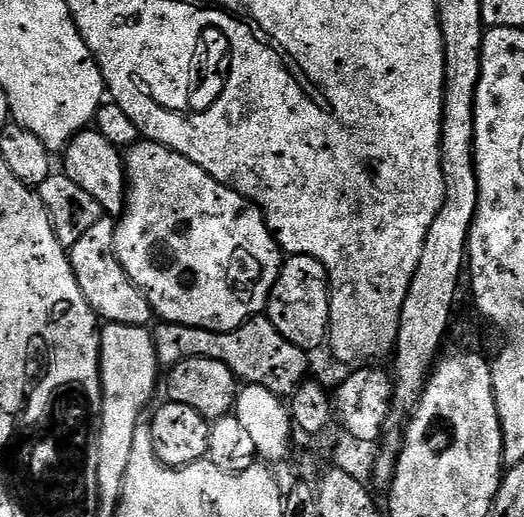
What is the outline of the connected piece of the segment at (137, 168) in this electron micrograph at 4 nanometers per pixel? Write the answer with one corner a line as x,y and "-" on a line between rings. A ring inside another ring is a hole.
149,140
139,141
125,151
124,175
124,209
114,227
114,254
118,257
118,262
124,268
124,272
130,277
130,283
142,293
150,305
151,311
157,317
159,314
159,319
162,322
175,322
205,330
234,330
237,326
244,325
245,322
249,322
251,318
261,315
265,311
270,290
274,286
274,281
278,279
280,251
274,235
266,227
262,211
253,202
247,202
243,194
237,194
232,187
218,182
208,172
204,172
204,168
192,164
192,160
180,156
166,146
161,146
158,142

